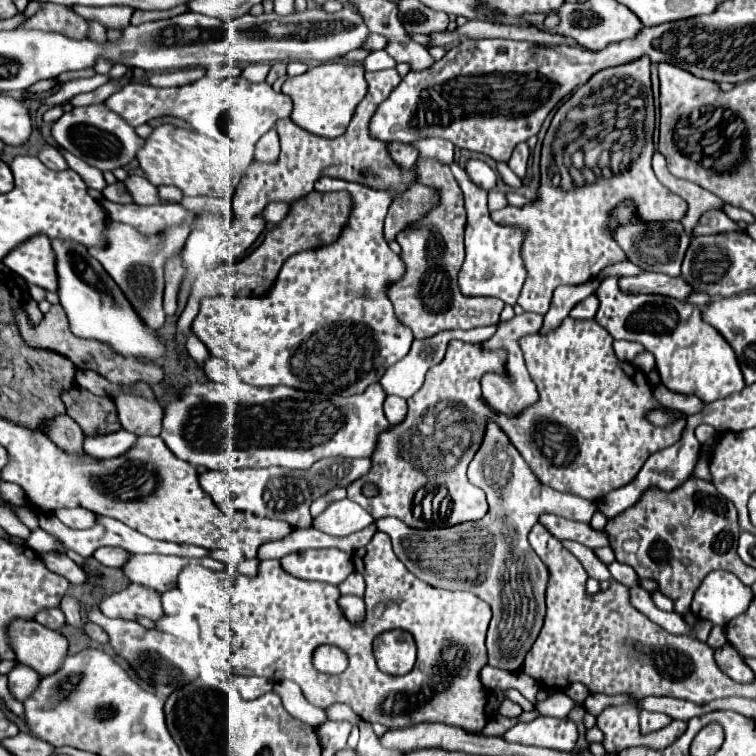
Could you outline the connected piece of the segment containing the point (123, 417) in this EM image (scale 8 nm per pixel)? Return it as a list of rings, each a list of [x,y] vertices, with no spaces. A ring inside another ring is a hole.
[[[122,391],[113,397],[116,405],[119,422],[123,429],[141,434],[153,434],[159,436],[161,432],[161,420],[163,420],[163,408],[153,398],[145,398],[139,394]]]

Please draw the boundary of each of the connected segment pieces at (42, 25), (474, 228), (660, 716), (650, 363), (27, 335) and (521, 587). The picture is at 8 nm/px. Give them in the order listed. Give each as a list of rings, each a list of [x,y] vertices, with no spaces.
[[[43,4],[43,10],[31,16],[21,28],[61,32],[67,36],[87,36],[87,20],[59,4]]]
[[[455,160],[451,162],[451,172],[465,194],[465,210],[467,210],[467,228],[465,228],[467,258],[459,272],[461,294],[463,296],[495,296],[495,298],[501,298],[505,304],[515,306],[519,290],[525,280],[525,268],[523,268],[523,260],[519,252],[523,232],[511,226],[499,226],[489,218],[487,192],[477,188]]]
[[[641,710],[639,713],[640,728],[643,724],[645,724],[645,728],[647,728],[647,732],[641,730],[643,734],[661,729],[667,726],[671,721],[672,719],[663,713],[649,712],[646,710]]]
[[[643,352],[643,354],[639,354],[639,356],[633,360],[633,364],[639,366],[643,372],[651,372],[653,366],[655,366],[655,358],[653,358],[651,352]]]
[[[55,304],[45,316],[43,320],[35,326],[29,322],[29,318],[24,309],[20,309],[16,314],[16,323],[21,330],[21,336],[25,340],[25,344],[29,344],[31,348],[47,348],[47,350],[53,350],[53,352],[59,352],[61,356],[69,358],[75,368],[79,370],[93,370],[97,374],[101,374],[103,378],[107,378],[111,384],[117,384],[125,389],[137,382],[145,382],[149,386],[153,384],[159,384],[163,380],[163,370],[161,366],[153,364],[153,362],[143,362],[143,360],[137,360],[137,358],[131,358],[131,356],[119,356],[113,348],[109,348],[109,344],[105,342],[99,342],[99,340],[85,340],[85,338],[79,338],[75,336],[71,330],[69,330],[69,320],[65,316],[65,310],[61,308],[61,304]]]
[[[489,418],[481,448],[471,460],[467,474],[475,486],[485,490],[489,500],[489,512],[481,520],[449,528],[417,530],[409,528],[399,518],[383,518],[377,526],[389,534],[393,552],[419,580],[437,588],[469,590],[485,600],[493,610],[487,630],[487,664],[511,672],[521,670],[525,654],[531,650],[543,626],[545,586],[549,580],[545,564],[527,542],[527,534],[539,516],[546,513],[589,522],[597,504],[541,484],[509,442],[507,434],[495,424],[495,418]]]

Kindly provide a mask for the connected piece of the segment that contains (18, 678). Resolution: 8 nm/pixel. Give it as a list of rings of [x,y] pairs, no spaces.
[[[15,664],[13,670],[7,674],[7,678],[9,678],[11,694],[17,700],[25,700],[33,692],[33,688],[37,688],[41,676],[33,668],[29,668],[25,664]]]

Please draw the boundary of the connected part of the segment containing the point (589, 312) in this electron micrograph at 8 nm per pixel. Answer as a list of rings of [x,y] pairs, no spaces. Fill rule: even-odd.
[[[589,296],[585,300],[581,300],[573,310],[571,310],[571,318],[585,318],[591,320],[595,318],[595,312],[599,308],[599,300],[595,296]]]

